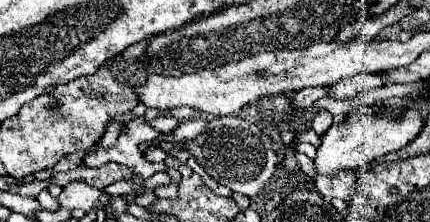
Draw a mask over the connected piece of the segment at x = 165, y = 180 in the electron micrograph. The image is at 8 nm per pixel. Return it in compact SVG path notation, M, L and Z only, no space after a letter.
M155 172L149 180L147 180L147 186L145 186L145 192L149 192L149 186L151 190L155 190L157 186L169 186L171 184L171 176L167 172Z

